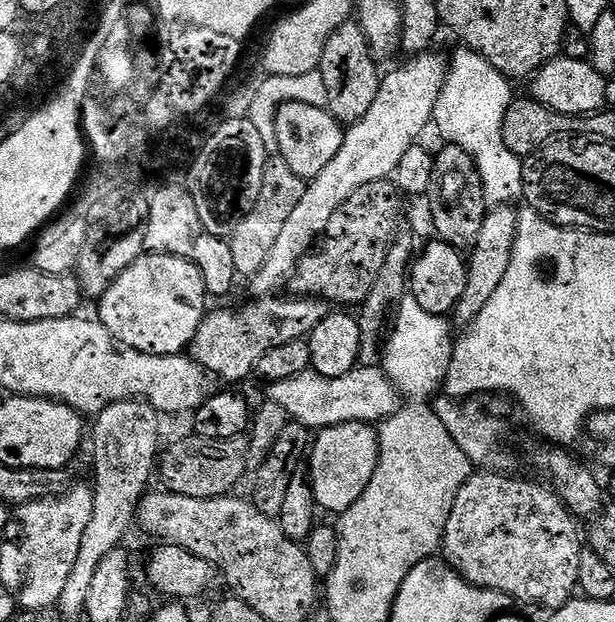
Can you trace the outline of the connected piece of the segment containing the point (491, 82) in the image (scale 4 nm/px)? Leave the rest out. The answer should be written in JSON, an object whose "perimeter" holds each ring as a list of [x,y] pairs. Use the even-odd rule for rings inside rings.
{"perimeter":[[[459,47],[449,59],[446,81],[441,95],[435,104],[432,122],[437,127],[446,144],[457,145],[477,163],[481,175],[483,198],[489,207],[508,205],[520,200],[524,189],[523,160],[505,145],[503,129],[505,113],[508,111],[515,94],[511,91],[512,82],[497,71],[491,63],[473,49]]]}

